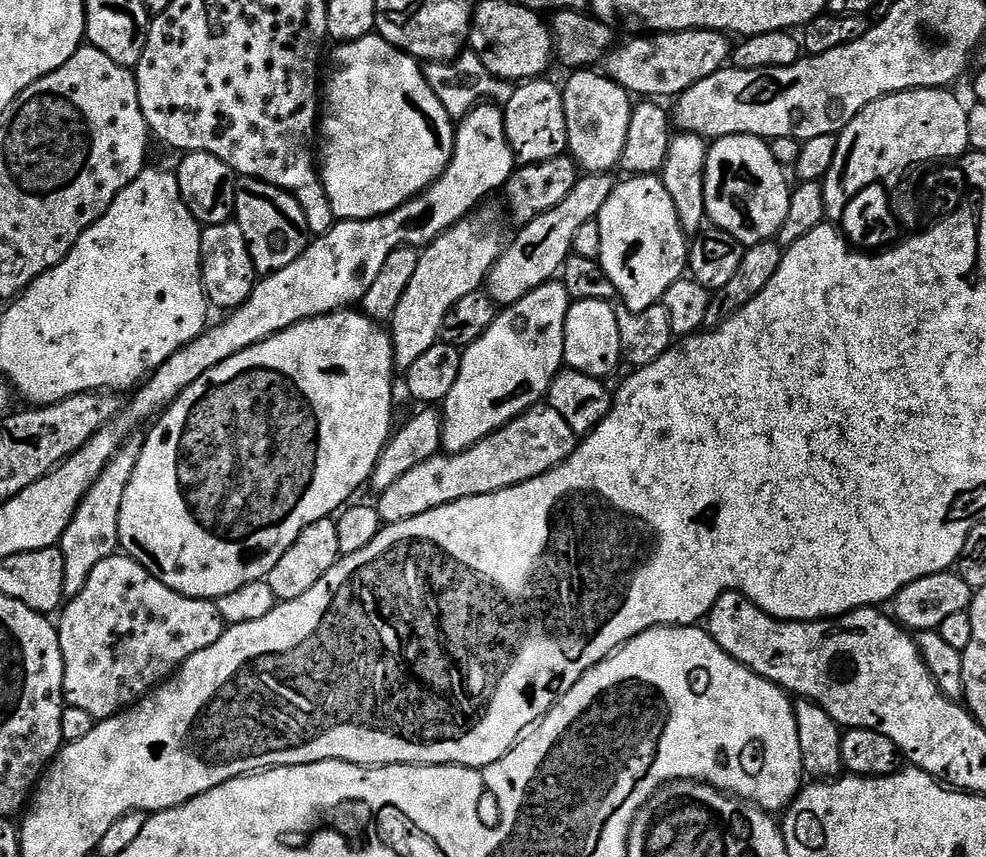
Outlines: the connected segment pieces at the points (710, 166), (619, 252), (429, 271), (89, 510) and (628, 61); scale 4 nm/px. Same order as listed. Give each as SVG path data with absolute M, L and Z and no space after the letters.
M721 136L711 141L704 171L707 219L745 246L776 238L792 212L792 192L784 172L785 165L776 161L769 141L759 136Z
M629 175L624 179L628 180L613 187L606 206L596 217L598 230L602 230L599 261L610 282L614 282L619 303L641 312L661 303L670 286L685 275L690 240L659 175Z
M477 210L460 220L420 252L418 270L414 270L414 278L410 278L410 286L406 286L406 294L402 294L402 302L398 302L390 321L397 369L414 366L420 355L437 344L442 318L446 318L448 308L454 306L454 302L485 287L506 240L500 237L499 214L484 211Z
M136 434L125 440L124 445L116 451L114 458L106 466L106 470L102 470L100 477L90 486L70 526L66 526L58 545L64 559L65 597L71 598L79 594L86 578L90 578L90 570L94 570L98 562L117 551L120 543L118 518L122 510L122 494L126 494L126 486L134 474L134 466L138 466L143 445L143 439Z
M692 28L688 32L657 32L636 34L633 40L613 47L606 57L607 75L623 86L636 98L675 98L680 96L694 82L710 78L710 74L720 71L729 63L733 45L722 32L712 32L709 28Z

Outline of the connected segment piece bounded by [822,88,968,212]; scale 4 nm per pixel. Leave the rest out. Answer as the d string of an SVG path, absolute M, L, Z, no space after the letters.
M915 88L870 102L836 136L834 162L824 176L823 211L856 204L871 184L896 180L900 170L927 160L960 158L968 148L968 108L952 90Z

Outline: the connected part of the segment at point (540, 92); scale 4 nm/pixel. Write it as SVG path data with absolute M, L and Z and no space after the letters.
M537 78L517 83L511 96L503 105L504 121L506 122L506 138L510 142L510 150L520 164L537 164L546 162L555 156L568 152L568 131L566 130L566 106L561 85L551 84L548 78Z

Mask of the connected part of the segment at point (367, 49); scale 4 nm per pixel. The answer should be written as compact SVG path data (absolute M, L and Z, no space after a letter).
M373 34L363 36L357 40L346 40L335 45L336 49L332 52L332 72L328 85L322 88L322 111L318 116L318 156L322 161L319 169L321 180L324 182L324 189L328 195L328 201L332 207L333 217L337 221L341 220L369 220L375 216L384 216L387 212L393 212L395 208L401 208L410 198L414 198L422 190L429 188L437 178L444 173L444 170L454 150L454 139L444 137L442 129L436 125L436 112L438 105L434 90L426 82L422 71L421 61L416 57L401 52L390 42L386 42L379 36Z

